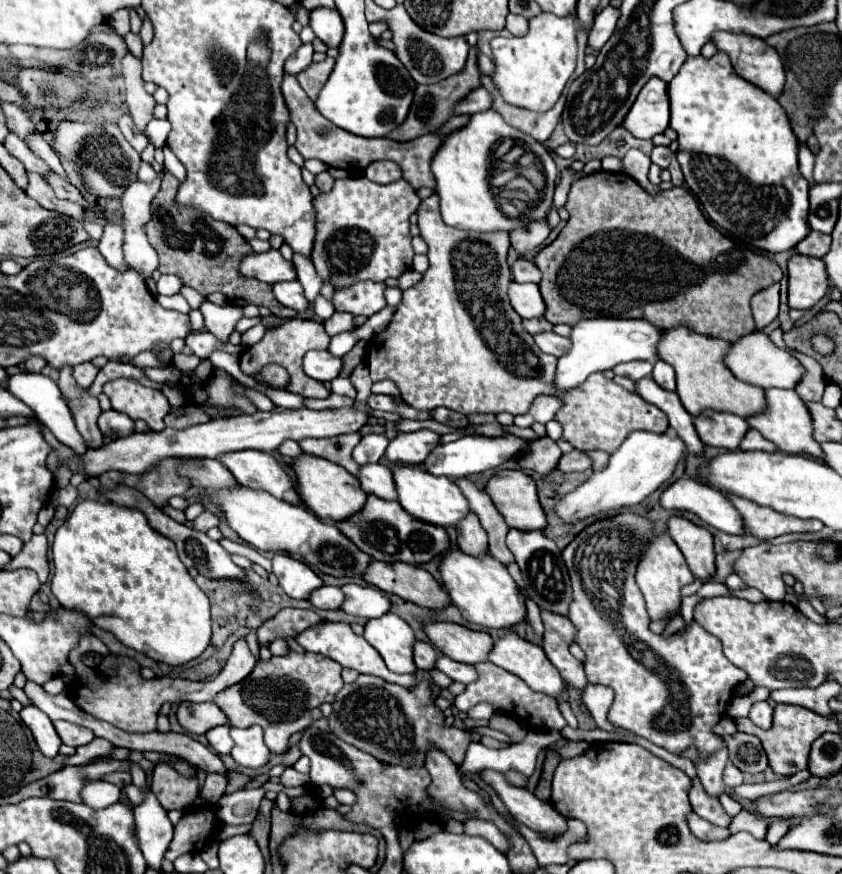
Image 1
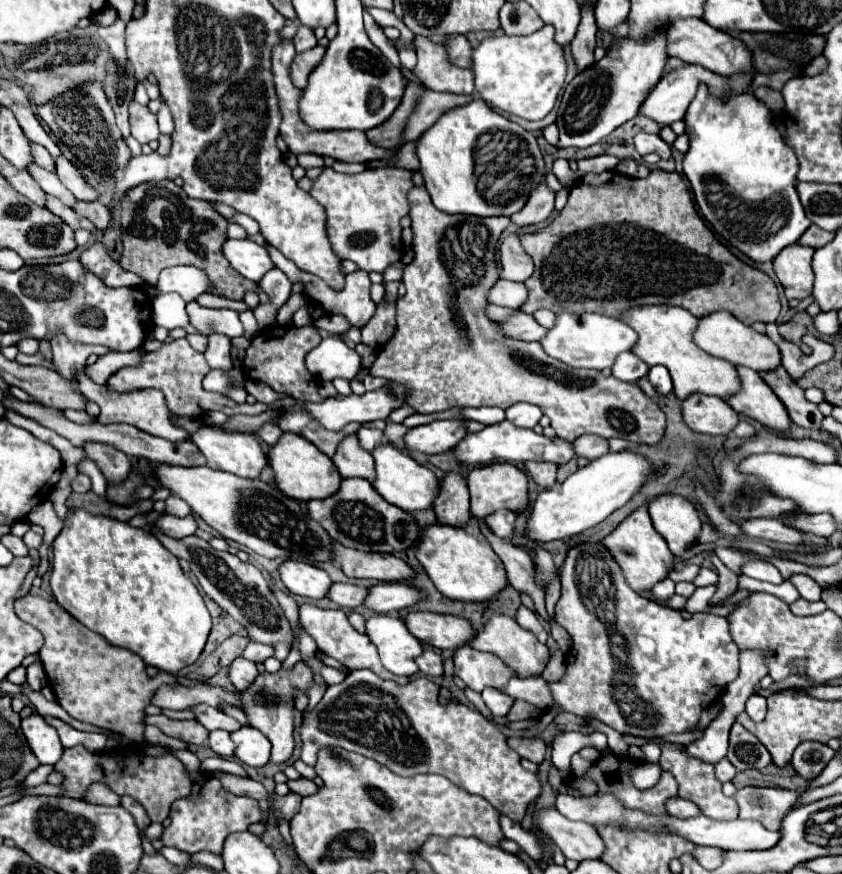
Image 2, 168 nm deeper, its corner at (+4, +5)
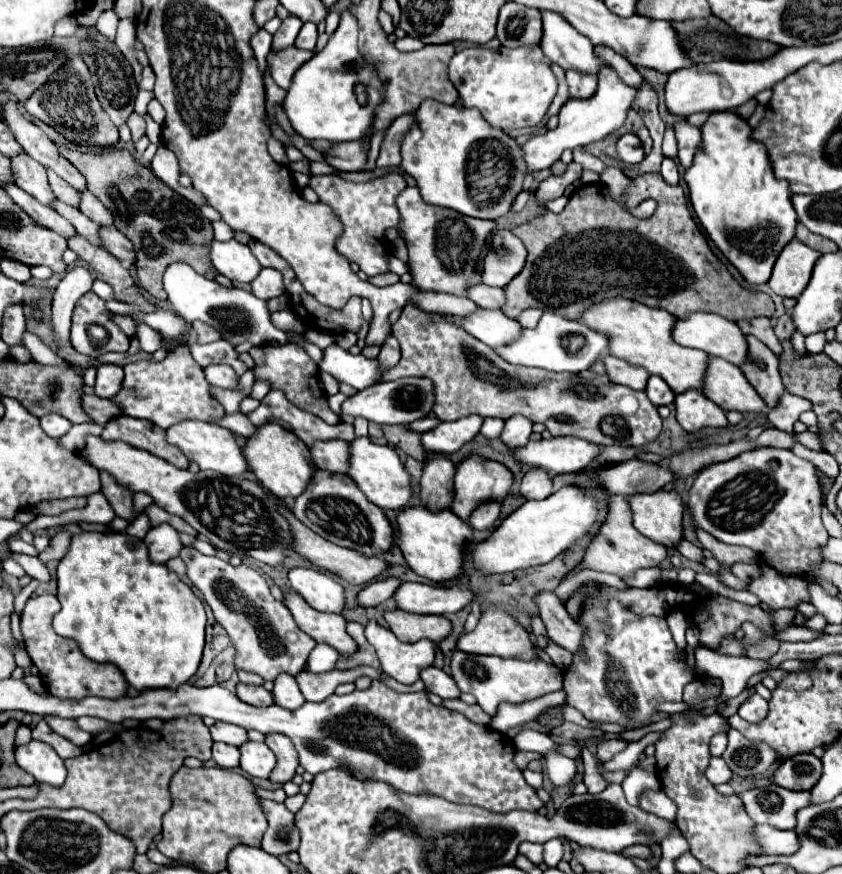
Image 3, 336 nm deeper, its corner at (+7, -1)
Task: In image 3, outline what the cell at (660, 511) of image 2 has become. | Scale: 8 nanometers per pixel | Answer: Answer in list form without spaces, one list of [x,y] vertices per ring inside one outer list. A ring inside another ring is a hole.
[[[657,490],[653,494],[633,494],[631,500],[635,528],[665,548],[675,548],[683,540],[685,506],[677,492]]]

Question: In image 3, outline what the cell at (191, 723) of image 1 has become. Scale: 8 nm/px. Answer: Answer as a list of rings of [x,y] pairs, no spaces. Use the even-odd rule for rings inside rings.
[[[215,722],[211,728],[211,736],[215,742],[225,742],[225,744],[245,744],[247,742],[247,730],[235,724],[227,724],[227,722]]]

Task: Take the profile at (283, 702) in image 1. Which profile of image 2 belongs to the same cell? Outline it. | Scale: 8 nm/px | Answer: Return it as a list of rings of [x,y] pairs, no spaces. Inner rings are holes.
[[[298,662],[294,666],[294,670],[286,672],[280,670],[276,674],[260,674],[256,678],[256,682],[242,692],[242,704],[246,708],[246,716],[250,720],[250,726],[258,728],[270,742],[272,742],[272,756],[270,762],[272,764],[284,764],[290,760],[292,752],[294,752],[294,688],[308,692],[308,682],[312,680],[312,670]]]

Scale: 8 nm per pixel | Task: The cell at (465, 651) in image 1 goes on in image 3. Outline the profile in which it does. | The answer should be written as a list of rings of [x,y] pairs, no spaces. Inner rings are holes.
[[[395,610],[395,612],[385,612],[385,620],[391,632],[401,642],[417,642],[427,638],[433,644],[439,644],[453,630],[451,622],[445,616],[423,616],[423,614]]]

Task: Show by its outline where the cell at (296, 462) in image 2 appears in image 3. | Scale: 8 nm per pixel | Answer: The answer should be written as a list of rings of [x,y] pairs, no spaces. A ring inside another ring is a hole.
[[[279,424],[261,426],[259,436],[255,436],[255,440],[247,440],[247,446],[243,450],[257,480],[281,500],[297,498],[299,494],[303,494],[317,472],[309,448],[293,432],[287,432]]]

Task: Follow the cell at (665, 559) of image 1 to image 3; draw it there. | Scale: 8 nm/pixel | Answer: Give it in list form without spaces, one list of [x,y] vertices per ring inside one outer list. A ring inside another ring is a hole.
[[[613,496],[609,502],[609,516],[605,524],[601,526],[599,534],[591,542],[595,546],[589,546],[585,560],[577,570],[592,569],[599,572],[615,574],[619,578],[631,578],[641,568],[655,568],[667,558],[667,550],[661,544],[655,544],[647,540],[643,534],[639,534],[633,526],[633,514],[629,508],[629,502],[623,496]]]

